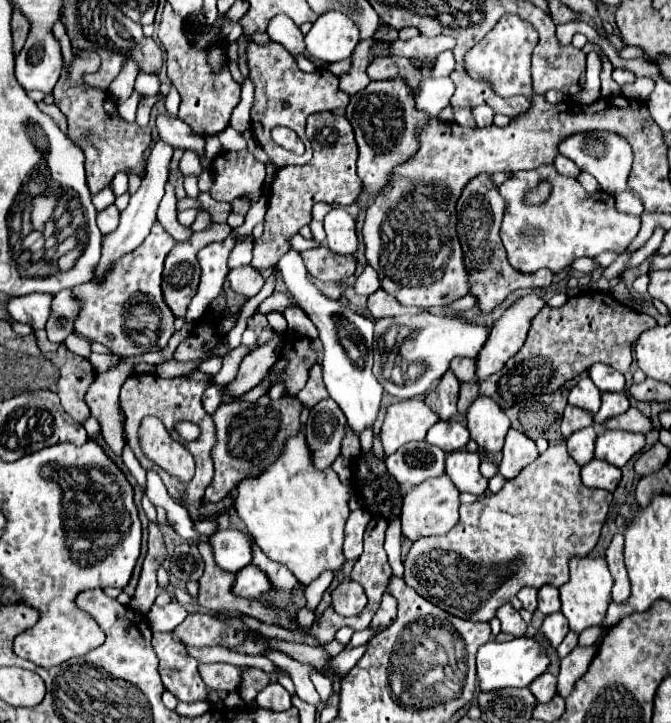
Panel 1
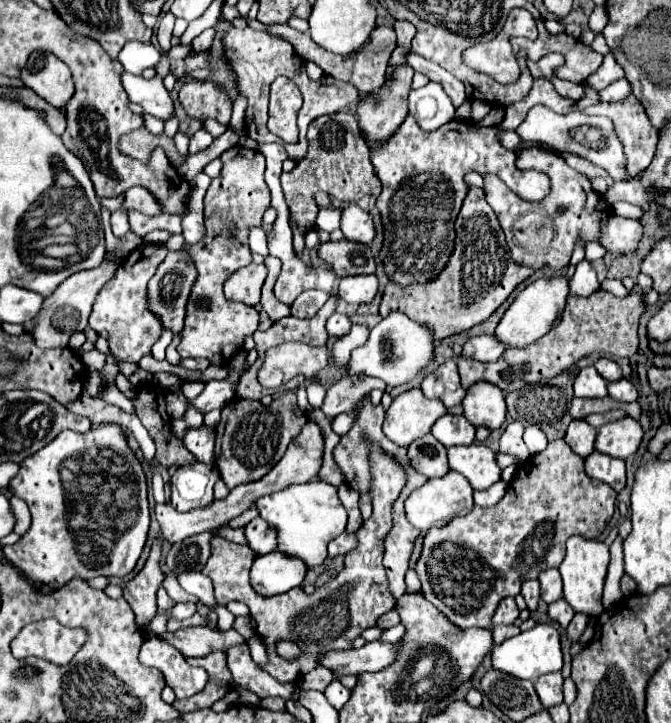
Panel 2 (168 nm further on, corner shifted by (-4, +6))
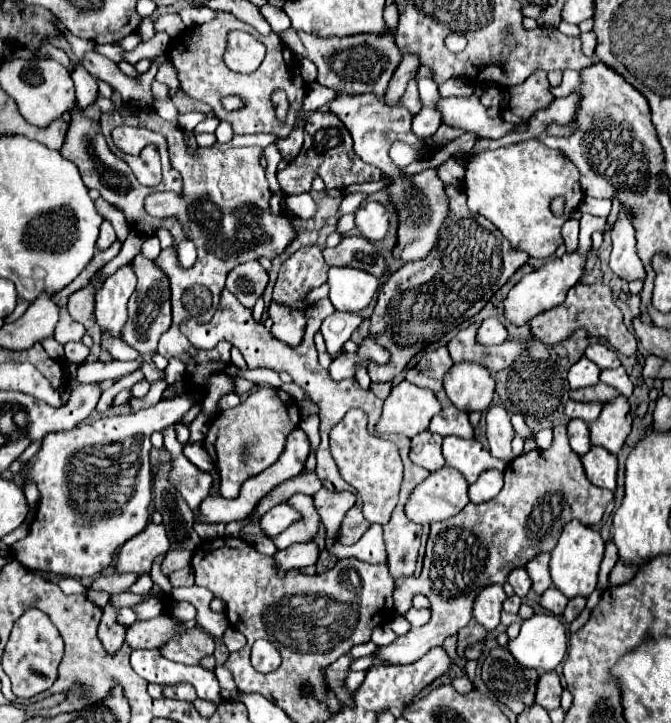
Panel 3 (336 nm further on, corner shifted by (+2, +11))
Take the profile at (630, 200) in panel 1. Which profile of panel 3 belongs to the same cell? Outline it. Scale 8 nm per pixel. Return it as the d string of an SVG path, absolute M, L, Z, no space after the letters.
M585 196L581 200L581 204L579 204L579 210L581 212L593 214L593 216L607 216L611 212L611 208L611 200L597 200L597 198L589 198L589 196Z

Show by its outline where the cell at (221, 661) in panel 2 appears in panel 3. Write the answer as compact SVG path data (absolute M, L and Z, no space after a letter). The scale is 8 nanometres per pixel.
M191 628L181 632L181 636L173 636L169 644L159 648L161 656L181 664L199 664L199 660L207 654L213 654L213 636L201 628Z

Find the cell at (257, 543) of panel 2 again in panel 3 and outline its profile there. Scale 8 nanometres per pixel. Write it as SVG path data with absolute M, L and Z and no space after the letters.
M281 502L263 514L261 526L269 538L275 538L297 520L301 520L301 514L293 506L289 506L289 502Z

